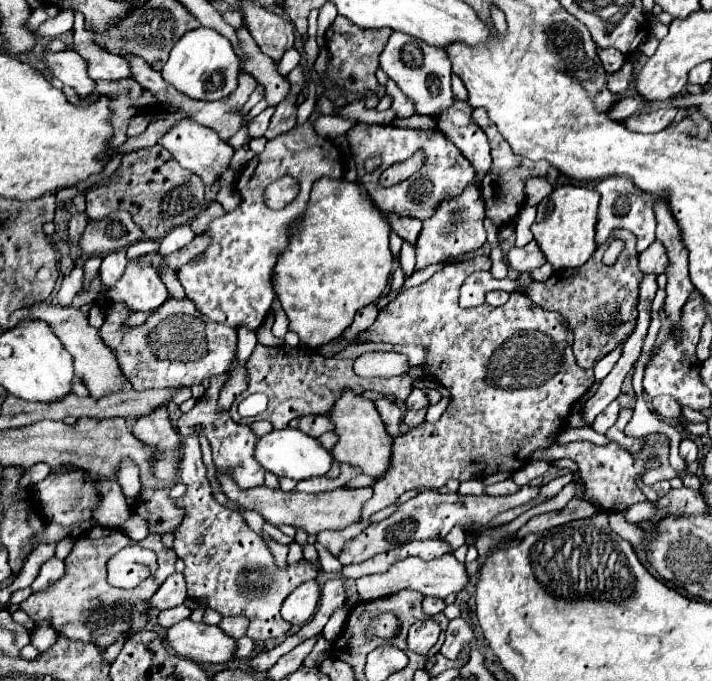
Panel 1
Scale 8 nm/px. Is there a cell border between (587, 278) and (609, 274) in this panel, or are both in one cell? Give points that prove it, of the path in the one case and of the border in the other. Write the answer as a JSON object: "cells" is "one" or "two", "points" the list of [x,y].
{"cells":"one","points":[[598,276]]}

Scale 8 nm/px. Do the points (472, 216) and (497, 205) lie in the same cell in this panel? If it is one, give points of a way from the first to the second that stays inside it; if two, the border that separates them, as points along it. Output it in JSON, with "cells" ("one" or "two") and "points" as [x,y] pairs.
{"cells":"two","points":[[483,199],[484,204],[486,205],[486,215],[484,220],[486,241]]}

